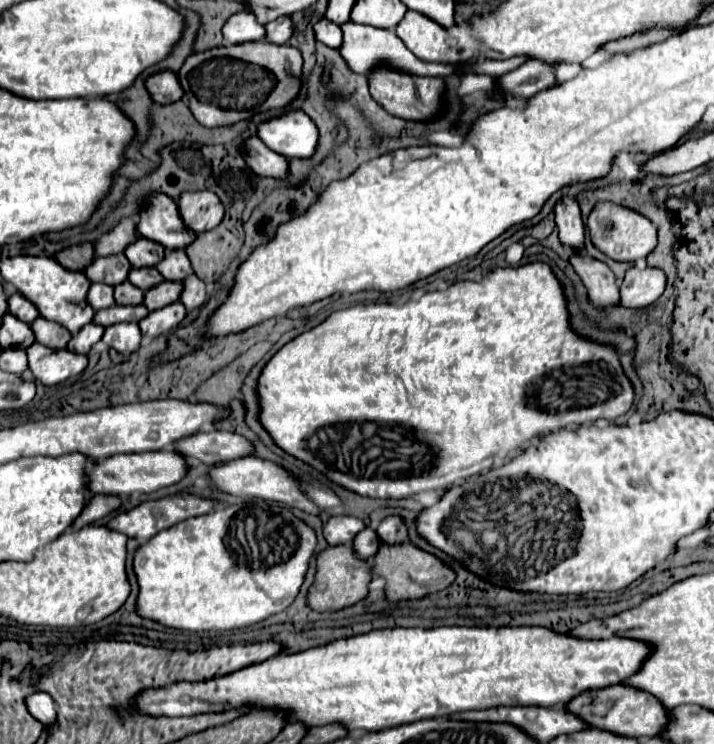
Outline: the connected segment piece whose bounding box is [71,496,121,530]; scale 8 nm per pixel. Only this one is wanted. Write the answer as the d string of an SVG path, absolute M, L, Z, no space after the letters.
M91 496L87 500L87 504L83 506L81 514L75 518L75 522L71 524L73 530L79 530L95 520L101 520L103 516L107 516L109 512L117 510L121 506L121 500L117 496Z

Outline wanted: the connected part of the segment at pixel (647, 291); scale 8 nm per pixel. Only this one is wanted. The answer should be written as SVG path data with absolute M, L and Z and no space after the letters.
M629 268L621 284L621 304L631 310L651 306L665 290L665 274L655 268Z

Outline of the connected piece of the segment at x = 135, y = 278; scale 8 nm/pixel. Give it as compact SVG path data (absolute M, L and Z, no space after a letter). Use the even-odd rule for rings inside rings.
M131 268L127 280L129 280L133 286L137 286L137 288L141 288L141 290L145 292L145 290L149 290L153 284L159 284L159 282L163 280L163 276L161 276L155 268Z

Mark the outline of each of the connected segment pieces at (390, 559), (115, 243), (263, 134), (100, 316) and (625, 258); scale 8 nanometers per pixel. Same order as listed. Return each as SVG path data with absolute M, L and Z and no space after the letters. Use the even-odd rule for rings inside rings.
M383 544L373 558L373 574L383 576L387 580L385 598L389 602L419 600L429 594L445 590L455 580L455 572L451 568L447 568L441 560L437 560L435 556L415 548L411 544L399 544L399 546Z
M123 218L107 234L103 234L101 238L97 238L97 242L95 242L95 254L97 256L121 254L133 240L137 240L135 222L131 218Z
M301 110L269 118L257 126L257 136L285 158L309 158L317 146L317 128Z
M113 304L109 308L97 310L93 322L107 328L107 326L119 324L119 322L139 322L147 314L149 314L149 310L143 304L139 304L139 306L117 306L117 304Z
M599 204L593 208L589 216L589 234L593 246L617 262L635 262L639 258L647 258L657 244L657 228L645 216L615 204Z

